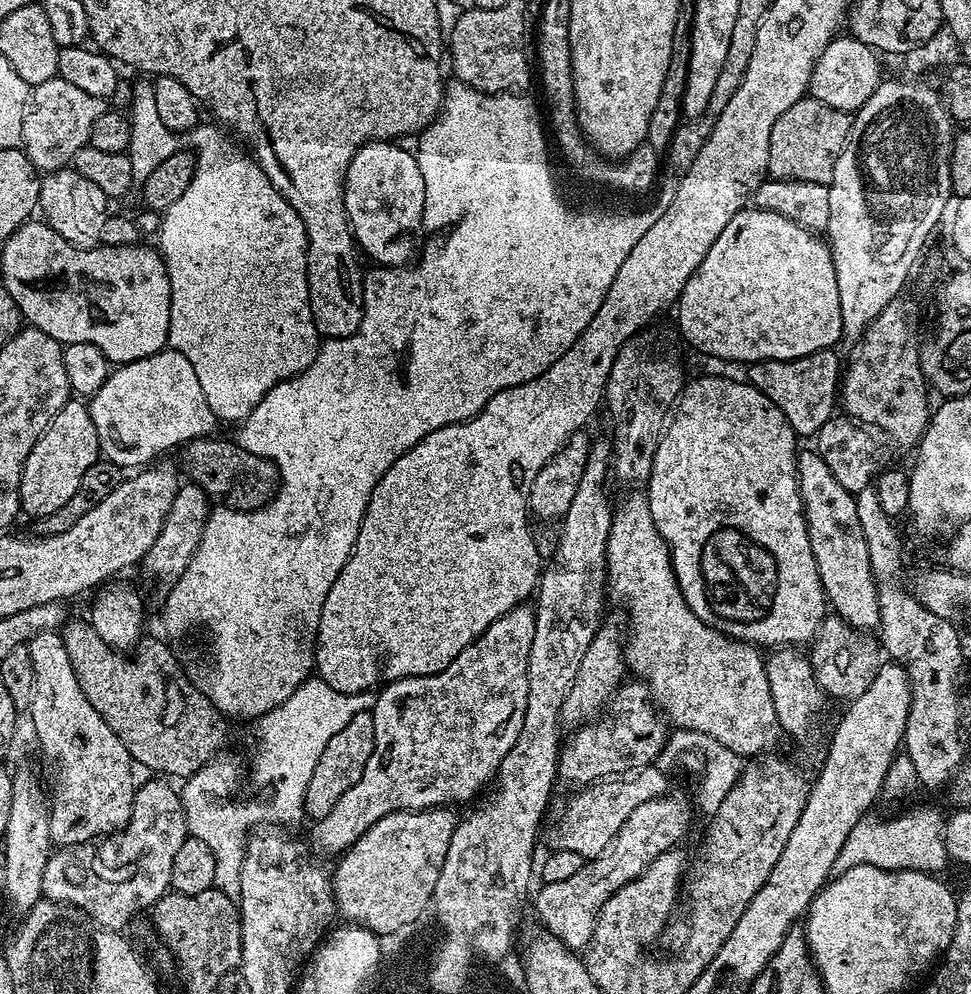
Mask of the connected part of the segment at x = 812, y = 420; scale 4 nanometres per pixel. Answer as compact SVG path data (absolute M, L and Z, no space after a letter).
M827 348L814 354L806 354L806 358L793 360L760 360L747 369L746 379L753 384L786 418L797 437L815 437L822 426L837 411L838 393L842 383L842 360L836 357L833 349Z

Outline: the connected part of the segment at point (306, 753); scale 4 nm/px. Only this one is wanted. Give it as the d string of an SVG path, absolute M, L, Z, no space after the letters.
M309 678L292 691L290 698L282 700L277 708L272 708L259 717L257 724L260 725L256 732L260 735L260 741L257 742L252 756L217 755L209 764L183 781L182 799L184 813L188 818L188 831L191 835L202 838L202 842L206 842L206 846L210 846L214 853L215 887L221 888L227 896L239 897L244 851L248 846L250 833L261 826L288 826L284 824L292 824L299 816L305 815L304 795L308 779L314 774L318 762L326 755L330 738L334 738L334 734L338 734L338 730L342 730L342 726L346 726L346 722L350 722L354 714L371 712L374 705L375 691L344 696L322 678Z

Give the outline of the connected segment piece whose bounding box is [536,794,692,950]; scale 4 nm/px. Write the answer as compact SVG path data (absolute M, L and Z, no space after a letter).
M665 794L642 802L642 806L622 822L622 830L614 834L610 846L600 856L593 856L584 862L570 878L560 882L541 883L540 893L536 896L536 916L543 927L557 936L567 948L583 950L588 947L594 934L596 919L602 906L619 888L638 878L666 850L677 847L680 839L692 824L692 812L680 796Z

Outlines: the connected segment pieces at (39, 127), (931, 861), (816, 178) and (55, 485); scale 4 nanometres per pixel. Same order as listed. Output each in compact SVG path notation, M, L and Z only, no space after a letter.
M57 78L33 84L26 98L26 110L22 114L20 143L23 152L40 174L67 169L78 150L88 144L90 126L94 126L98 114L105 111L103 99L86 94L86 90L80 90L65 80Z
M914 808L906 814L900 814L884 820L863 820L851 832L846 843L839 851L832 867L833 875L840 875L846 870L853 869L858 865L878 866L879 869L892 871L922 871L929 874L943 873L943 869L950 864L948 850L945 847L943 836L943 819L934 810L926 808Z
M811 98L794 102L794 106L790 106L790 110L786 110L778 122L774 122L774 130L770 130L768 176L774 180L804 180L813 186L827 186L832 181L834 162L838 162L838 154L842 154L842 146L851 129L852 116L842 110L834 110L834 106L826 106L826 102Z
M70 398L62 410L58 410L42 438L34 442L34 450L30 450L26 458L20 479L21 513L25 517L43 518L65 511L67 504L77 499L86 470L99 459L100 443L91 407L83 399Z

